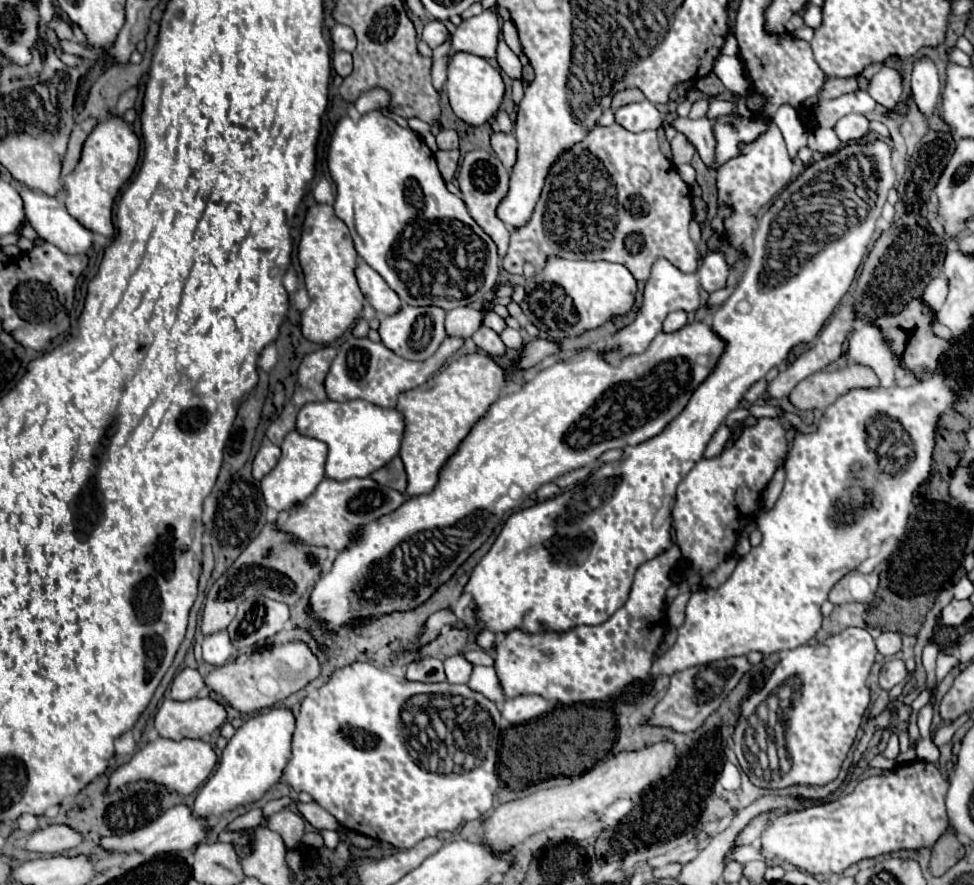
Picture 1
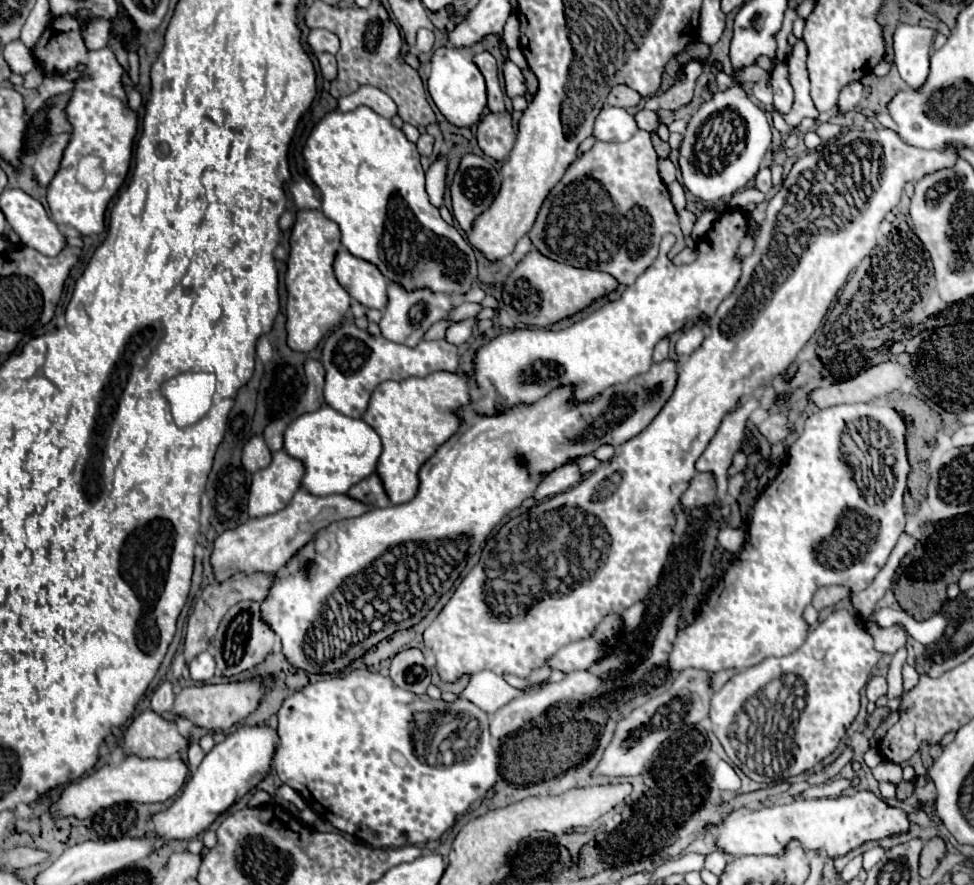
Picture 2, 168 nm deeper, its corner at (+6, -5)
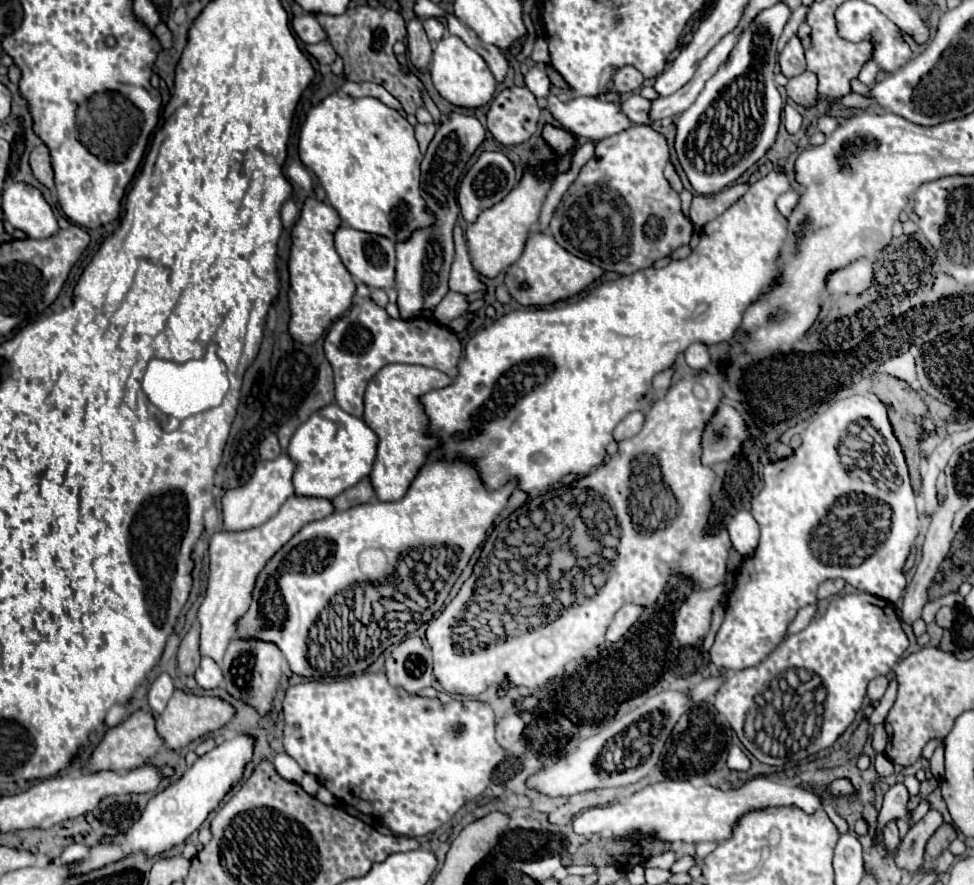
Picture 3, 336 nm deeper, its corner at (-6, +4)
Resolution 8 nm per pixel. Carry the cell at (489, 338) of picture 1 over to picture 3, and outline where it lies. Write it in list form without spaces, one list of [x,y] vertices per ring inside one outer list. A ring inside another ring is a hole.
[[[403,363],[385,365],[369,381],[363,397],[363,405],[365,405],[363,421],[379,437],[377,457],[369,473],[369,479],[373,481],[373,491],[379,501],[399,501],[407,493],[421,465],[425,463],[427,453],[433,447],[437,447],[437,439],[425,435],[427,417],[419,403],[419,395],[447,387],[449,383],[451,379],[439,369],[431,369],[423,365],[403,365]]]

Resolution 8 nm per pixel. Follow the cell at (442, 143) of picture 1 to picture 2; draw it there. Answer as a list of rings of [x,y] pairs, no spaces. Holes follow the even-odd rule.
[[[421,134],[419,142],[417,142],[417,150],[419,150],[419,154],[421,154],[421,156],[431,156],[431,152],[433,152],[433,142],[435,142],[433,136],[429,136],[429,134]]]

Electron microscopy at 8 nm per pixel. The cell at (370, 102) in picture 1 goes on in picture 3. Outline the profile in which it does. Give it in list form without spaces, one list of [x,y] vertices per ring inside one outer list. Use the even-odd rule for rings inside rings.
[[[345,81],[345,83],[341,85],[341,91],[347,93],[347,95],[351,95],[351,97],[375,97],[375,99],[379,99],[381,103],[389,105],[391,109],[401,109],[399,101],[397,101],[393,95],[389,95],[381,85],[375,85],[375,83]]]

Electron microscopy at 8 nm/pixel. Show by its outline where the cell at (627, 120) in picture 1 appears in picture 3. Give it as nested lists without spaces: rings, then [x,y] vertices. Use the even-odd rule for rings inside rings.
[[[549,95],[547,99],[553,119],[575,135],[599,141],[629,127],[629,119],[619,111],[619,103],[607,103],[603,97],[575,97],[563,101],[557,95]]]

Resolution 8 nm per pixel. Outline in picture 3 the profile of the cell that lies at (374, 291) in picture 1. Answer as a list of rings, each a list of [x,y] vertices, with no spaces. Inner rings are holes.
[[[341,225],[335,231],[335,249],[347,267],[347,271],[363,281],[367,287],[379,287],[379,289],[389,289],[393,287],[395,281],[395,243],[389,241],[387,237],[357,231],[349,225]]]

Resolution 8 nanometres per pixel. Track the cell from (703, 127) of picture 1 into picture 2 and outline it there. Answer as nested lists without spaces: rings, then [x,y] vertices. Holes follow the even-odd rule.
[[[641,110],[641,112],[637,112],[637,114],[635,114],[635,120],[637,120],[639,128],[641,128],[641,130],[647,130],[647,132],[657,132],[657,128],[659,128],[659,124],[661,124],[661,118],[659,118],[655,112],[651,112],[651,110]]]

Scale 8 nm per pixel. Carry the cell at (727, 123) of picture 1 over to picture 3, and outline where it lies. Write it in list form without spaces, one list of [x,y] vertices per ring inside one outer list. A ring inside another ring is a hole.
[[[777,3],[771,9],[761,11],[753,23],[741,33],[737,45],[733,47],[729,59],[721,69],[705,83],[703,91],[695,99],[695,103],[681,115],[675,115],[675,153],[679,163],[691,183],[691,187],[701,195],[719,193],[723,187],[735,183],[757,159],[761,159],[767,149],[775,143],[777,129],[779,129],[779,115],[781,115],[781,95],[777,91],[773,69],[777,63],[777,41],[783,33],[783,27],[789,19],[791,11],[785,3]]]

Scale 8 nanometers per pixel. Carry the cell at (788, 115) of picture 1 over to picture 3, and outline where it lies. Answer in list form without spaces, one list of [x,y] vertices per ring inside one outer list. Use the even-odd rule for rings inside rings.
[[[793,35],[787,41],[785,49],[779,55],[779,65],[781,65],[781,71],[785,73],[785,77],[793,77],[793,75],[799,75],[805,71],[803,45],[801,45],[801,39],[797,35]]]

